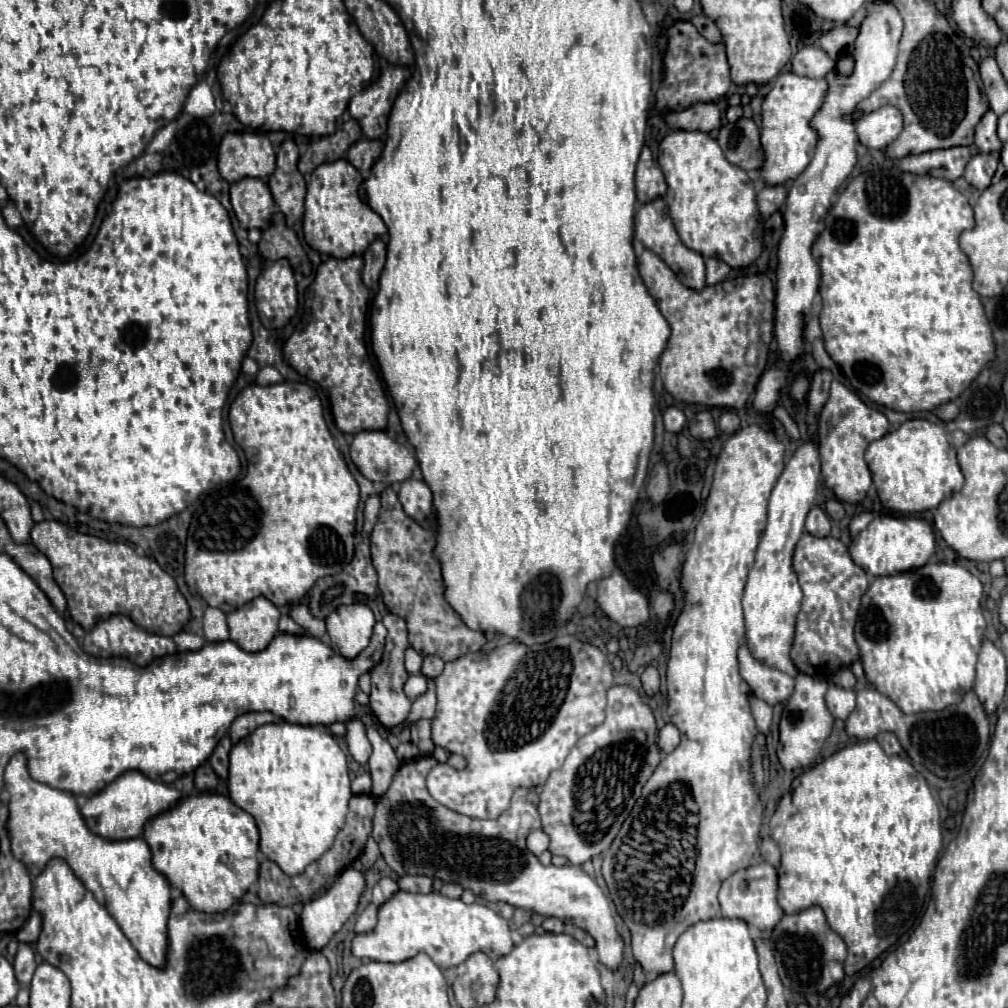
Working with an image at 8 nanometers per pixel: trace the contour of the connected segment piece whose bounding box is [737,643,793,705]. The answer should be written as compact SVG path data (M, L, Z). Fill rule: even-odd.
M743 643L739 647L737 659L741 677L747 681L747 685L755 691L759 699L767 701L769 705L775 705L785 701L793 693L793 677L755 661Z

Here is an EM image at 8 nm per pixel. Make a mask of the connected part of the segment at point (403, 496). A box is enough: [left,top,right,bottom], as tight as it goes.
[399,477,433,521]

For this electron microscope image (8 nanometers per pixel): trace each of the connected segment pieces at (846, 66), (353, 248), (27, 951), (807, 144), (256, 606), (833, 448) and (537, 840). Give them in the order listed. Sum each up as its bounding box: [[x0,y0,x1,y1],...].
[[835,47,853,73],[303,159,387,259],[13,943,37,985],[759,73,827,185],[227,597,279,651],[819,381,889,503],[527,829,549,855]]

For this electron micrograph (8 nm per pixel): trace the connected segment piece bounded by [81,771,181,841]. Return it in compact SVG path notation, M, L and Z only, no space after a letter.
M129 771L115 779L111 785L107 785L97 795L89 797L87 805L81 809L81 815L87 823L87 827L109 841L121 841L121 839L133 839L143 833L143 825L153 815L159 815L161 811L167 811L181 799L181 793L169 785L155 783L149 777L141 775L139 771Z

